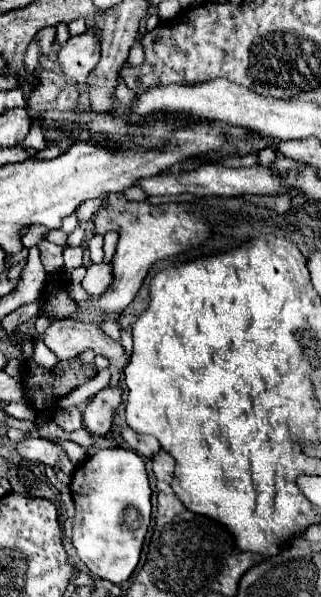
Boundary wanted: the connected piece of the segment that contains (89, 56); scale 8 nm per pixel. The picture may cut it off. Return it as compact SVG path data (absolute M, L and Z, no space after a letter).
M89 28L79 36L71 36L65 46L59 48L57 60L69 80L85 84L91 68L95 68L95 64L99 62L99 54L99 36L95 36L95 28Z

